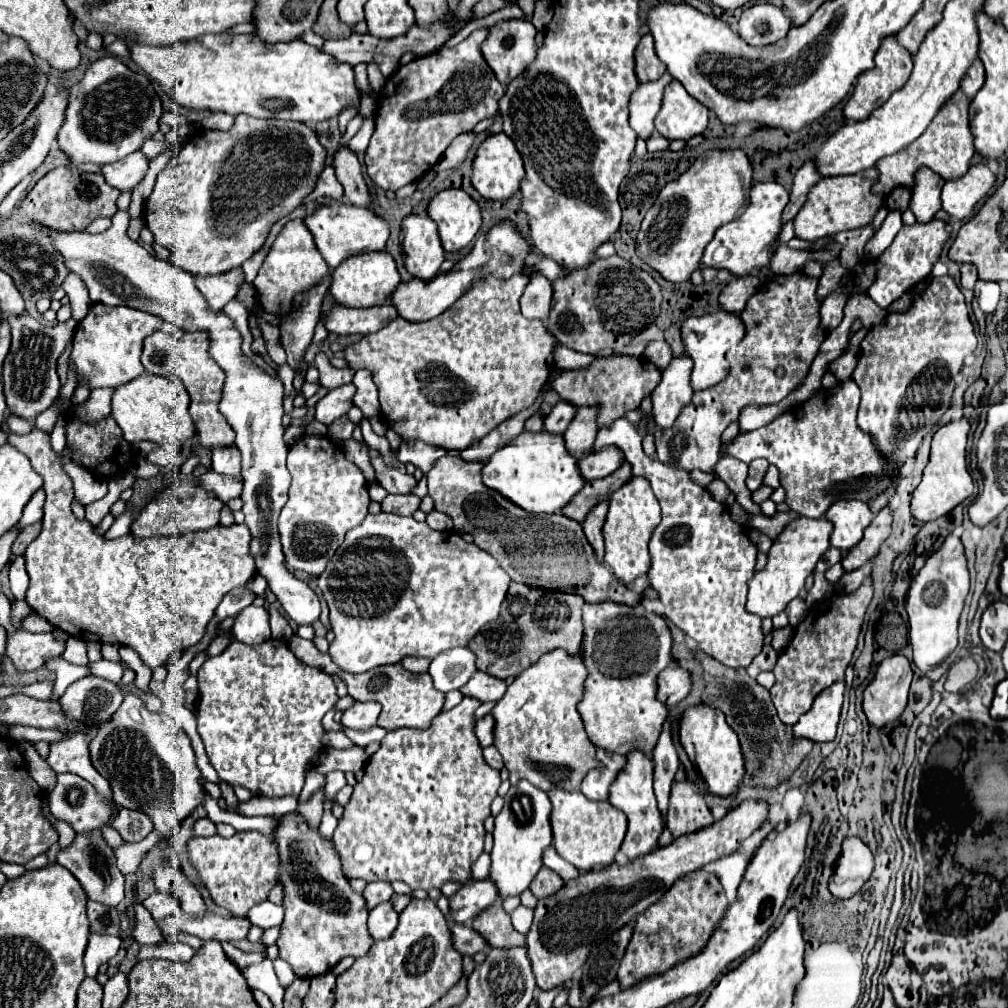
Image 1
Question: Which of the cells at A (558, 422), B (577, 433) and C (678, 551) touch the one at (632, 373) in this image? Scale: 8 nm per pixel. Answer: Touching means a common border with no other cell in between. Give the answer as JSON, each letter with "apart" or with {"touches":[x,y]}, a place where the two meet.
{"A":{"touches":[569,403]},"B":{"touches":[595,416]},"C":{"touches":[611,425]}}

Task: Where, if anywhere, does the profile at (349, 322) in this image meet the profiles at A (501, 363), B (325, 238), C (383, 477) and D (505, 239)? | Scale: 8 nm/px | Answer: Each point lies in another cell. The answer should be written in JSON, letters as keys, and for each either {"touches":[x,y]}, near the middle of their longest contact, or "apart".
{"A":{"touches":[381,328]},"B":"apart","C":"apart","D":{"touches":[394,308]}}

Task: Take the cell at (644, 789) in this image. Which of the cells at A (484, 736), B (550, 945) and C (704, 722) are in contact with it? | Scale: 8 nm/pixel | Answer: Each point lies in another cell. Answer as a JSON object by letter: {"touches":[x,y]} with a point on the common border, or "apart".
{"A":"apart","B":{"touches":[645,854]},"C":"apart"}

